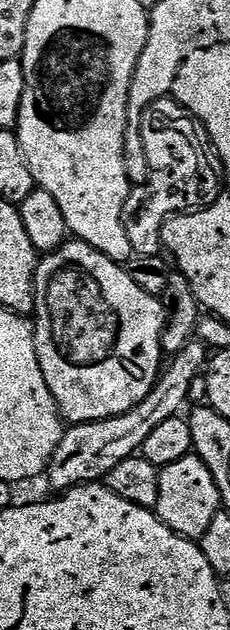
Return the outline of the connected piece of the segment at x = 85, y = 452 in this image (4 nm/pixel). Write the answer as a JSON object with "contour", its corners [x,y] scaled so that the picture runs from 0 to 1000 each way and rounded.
{"contour":[[[865,540],[809,546],[778,560],[752,563],[696,598],[678,602],[678,614],[635,629],[635,635],[604,638],[565,654],[522,657],[504,663],[465,663],[422,670],[335,670],[300,675],[261,694],[252,711],[217,730],[200,748],[200,760],[243,781],[317,778],[387,765],[435,765],[465,760],[478,749],[530,730],[604,722],[635,705],[635,692],[687,679],[687,673],[770,662],[783,651],[817,638],[826,608],[891,592],[913,573],[909,551]]]}

